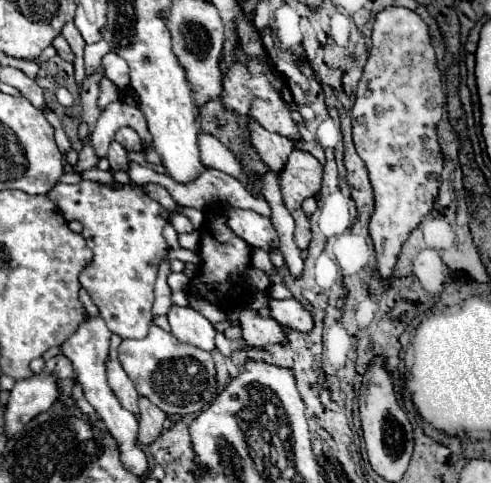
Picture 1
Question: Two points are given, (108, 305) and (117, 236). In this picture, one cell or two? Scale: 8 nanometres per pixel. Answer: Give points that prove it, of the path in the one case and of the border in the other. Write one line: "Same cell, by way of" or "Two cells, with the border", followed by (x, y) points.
Same cell, by way of (113, 259)

